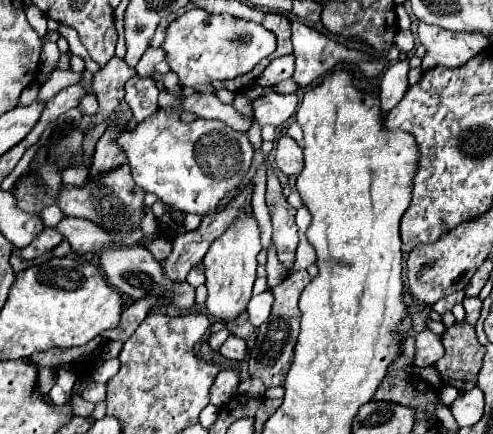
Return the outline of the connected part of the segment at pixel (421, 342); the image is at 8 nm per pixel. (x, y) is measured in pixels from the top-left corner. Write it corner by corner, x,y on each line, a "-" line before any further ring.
428,328
422,330
416,336
416,356
414,356
414,366
416,368
426,368
432,366
434,362
438,362
442,358
442,338
436,336
434,332
430,332

